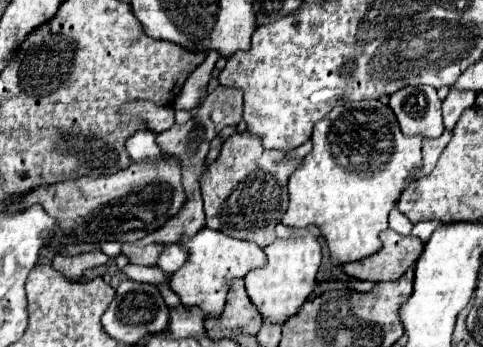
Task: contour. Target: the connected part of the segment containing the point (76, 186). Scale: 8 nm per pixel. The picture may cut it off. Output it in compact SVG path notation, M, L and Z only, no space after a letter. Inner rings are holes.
M160 158L156 164L134 162L126 170L96 180L80 178L40 186L40 204L56 218L56 230L52 230L46 248L60 256L76 256L96 250L100 242L134 242L144 238L182 208L186 196L180 180L180 164L176 160Z

